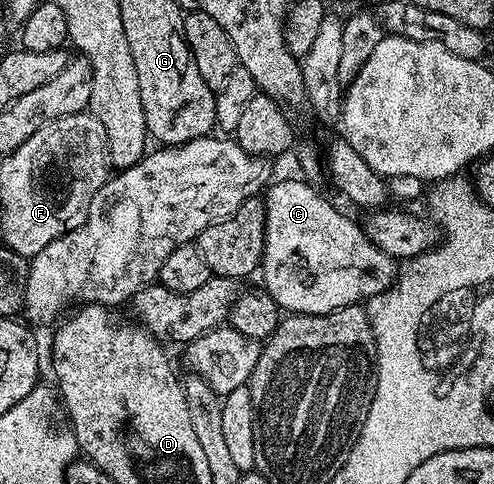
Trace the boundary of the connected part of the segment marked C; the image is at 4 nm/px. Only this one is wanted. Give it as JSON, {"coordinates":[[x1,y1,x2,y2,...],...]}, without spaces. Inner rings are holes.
{"coordinates":[[298,178,299,180,279,180,266,189,265,203,265,222,263,223,263,262,261,265,261,277,263,276,262,287,266,292,275,299,275,303,280,309,287,314,298,314,301,316,312,316,313,314,329,314,333,310,341,310,350,304,359,304,370,300,373,294,377,294,384,285,395,283,395,269,397,262,392,256,385,256,380,248,373,246,373,242,367,236,366,231,362,227,359,228,346,216,343,212,338,212,321,193,315,189,314,183,308,182,306,179]]}

